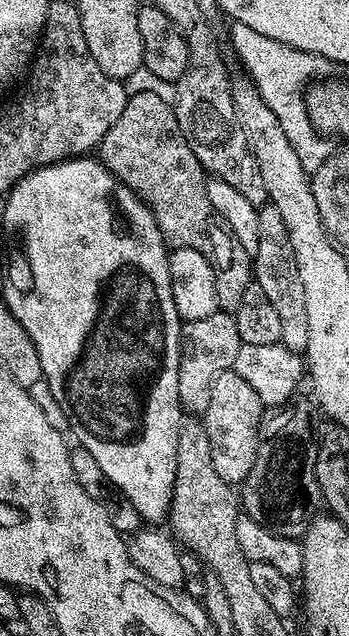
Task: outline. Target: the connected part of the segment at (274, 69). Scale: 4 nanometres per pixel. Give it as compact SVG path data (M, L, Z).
M232 22L230 26L231 47L236 57L243 62L244 69L248 71L244 72L254 83L257 93L261 93L265 105L273 109L273 117L281 121L281 129L285 129L285 137L289 137L289 145L293 145L297 157L301 157L301 165L308 173L321 169L332 153L333 144L330 138L320 135L312 125L305 92L316 81L326 80L330 76L327 74L333 70L331 60L290 47L281 41L273 41L273 37L265 37L265 33L249 29L249 25Z

